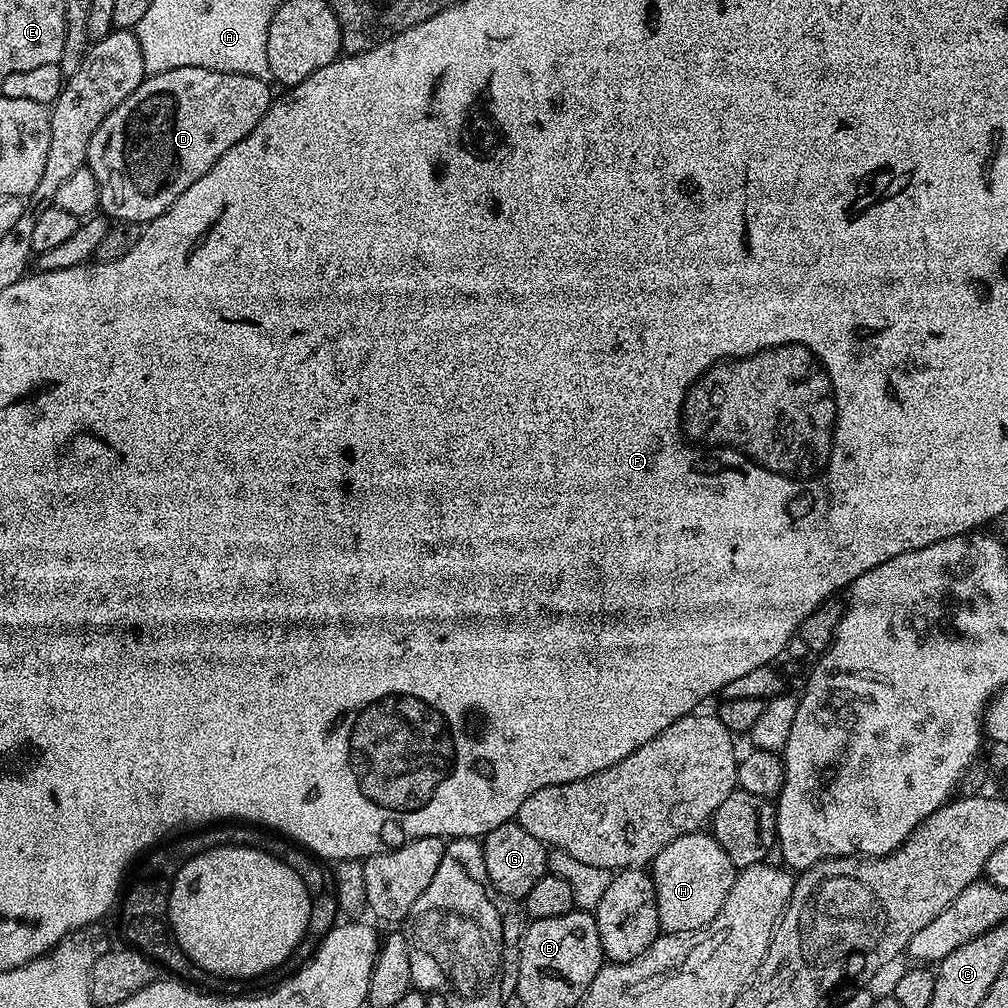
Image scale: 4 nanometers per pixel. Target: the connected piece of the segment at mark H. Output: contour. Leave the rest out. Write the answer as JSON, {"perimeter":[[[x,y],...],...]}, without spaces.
{"perimeter":[[[707,831],[674,838],[650,865],[661,929],[664,932],[697,932],[699,928],[706,928],[722,910],[737,871],[726,850],[722,850]]]}

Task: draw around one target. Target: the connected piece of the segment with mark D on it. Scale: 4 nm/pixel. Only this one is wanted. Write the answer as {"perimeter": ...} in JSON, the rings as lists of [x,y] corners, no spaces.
{"perimeter":[[[186,66],[178,70],[166,70],[145,78],[138,86],[138,90],[134,90],[134,94],[126,97],[106,117],[102,126],[98,126],[98,130],[90,138],[90,150],[88,151],[86,166],[97,179],[98,190],[100,191],[99,207],[102,209],[103,215],[116,222],[141,226],[147,225],[150,220],[157,220],[183,192],[190,190],[190,186],[194,186],[194,182],[198,182],[198,178],[202,178],[202,174],[206,174],[210,170],[210,166],[214,166],[214,162],[218,162],[218,158],[222,158],[222,154],[226,154],[226,150],[230,150],[230,146],[242,142],[242,138],[246,138],[246,134],[250,134],[250,130],[254,130],[254,126],[258,126],[258,122],[266,114],[266,110],[272,105],[274,99],[274,93],[268,87],[270,87],[269,81],[259,80],[246,74],[219,72],[218,70],[206,70],[194,66]]]}

